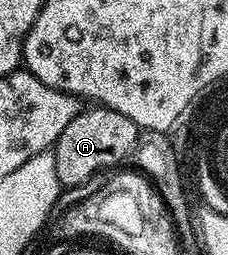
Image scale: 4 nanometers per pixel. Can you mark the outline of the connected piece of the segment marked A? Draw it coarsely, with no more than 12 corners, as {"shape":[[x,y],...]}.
{"shape":[[87,107],[53,146],[60,186],[85,185],[130,158],[141,130]]}

